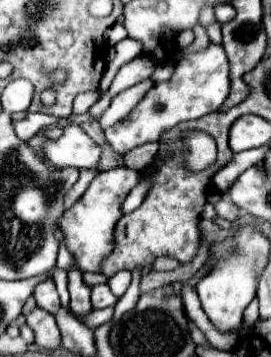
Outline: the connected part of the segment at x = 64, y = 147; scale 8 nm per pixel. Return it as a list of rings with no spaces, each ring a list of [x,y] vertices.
[[[67,125],[63,129],[63,135],[55,141],[47,141],[43,145],[43,151],[47,153],[47,159],[53,167],[65,169],[97,169],[99,167],[99,155],[101,147],[79,127],[79,125]]]

